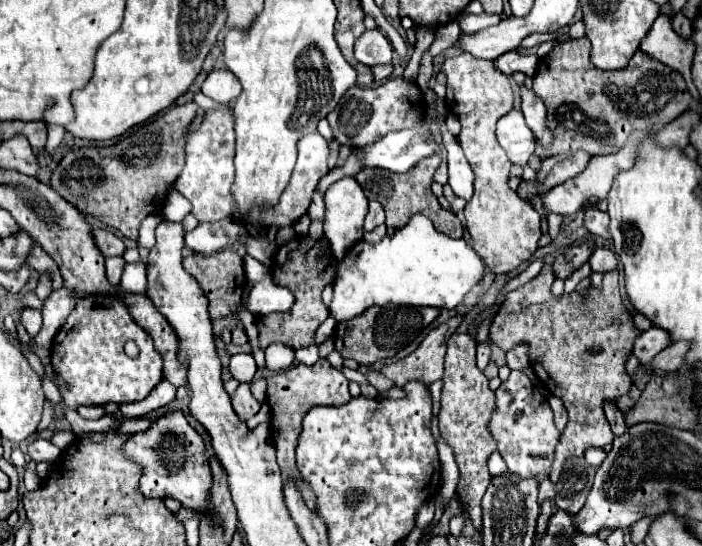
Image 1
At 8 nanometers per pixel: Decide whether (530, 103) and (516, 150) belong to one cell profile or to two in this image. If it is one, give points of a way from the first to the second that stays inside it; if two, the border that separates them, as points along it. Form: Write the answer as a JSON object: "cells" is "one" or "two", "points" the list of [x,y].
{"cells":"two","points":[[520,110],[522,111],[523,117],[525,118],[525,123],[527,123],[529,129],[531,129],[531,131],[535,134],[539,147]]}

